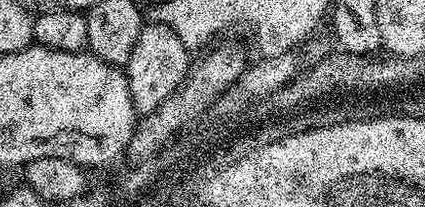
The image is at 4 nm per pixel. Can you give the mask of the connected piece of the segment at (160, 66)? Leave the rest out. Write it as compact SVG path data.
M151 21L143 25L140 36L136 36L136 48L132 48L132 56L127 60L124 73L128 80L128 88L132 92L132 100L139 115L152 113L186 78L192 61L191 51L186 45L162 22Z

